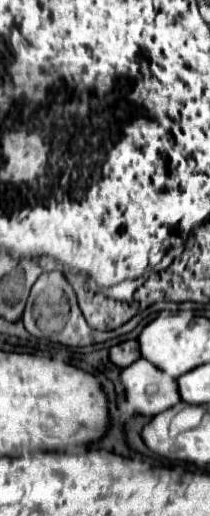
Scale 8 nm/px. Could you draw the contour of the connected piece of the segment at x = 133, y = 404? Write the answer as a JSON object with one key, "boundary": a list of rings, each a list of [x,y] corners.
{"boundary":[[[144,359],[122,369],[120,383],[126,391],[130,413],[154,417],[180,403],[176,381]]]}

